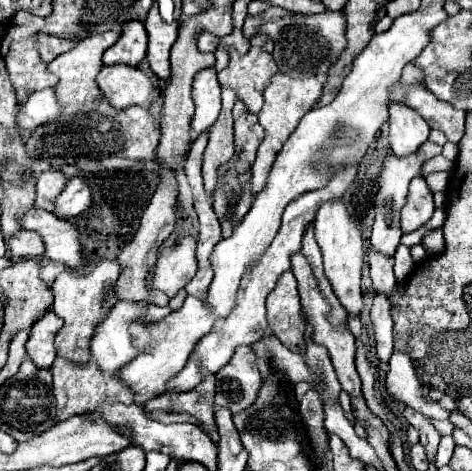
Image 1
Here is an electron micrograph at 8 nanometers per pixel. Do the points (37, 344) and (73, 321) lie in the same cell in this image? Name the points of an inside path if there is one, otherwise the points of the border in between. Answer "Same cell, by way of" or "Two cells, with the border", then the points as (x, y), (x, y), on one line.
Two cells, with the border (51, 310), (58, 317), (61, 317), (63, 319), (63, 327), (58, 331), (58, 333), (56, 333), (55, 336), (55, 348), (57, 349), (57, 356)

